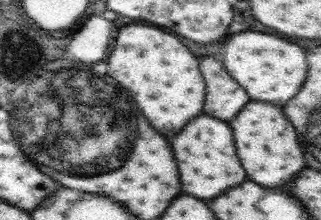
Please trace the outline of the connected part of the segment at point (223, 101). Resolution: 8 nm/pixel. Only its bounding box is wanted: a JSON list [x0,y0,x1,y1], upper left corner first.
[201,57,249,121]

